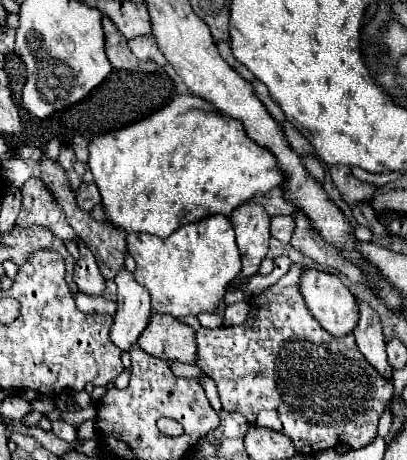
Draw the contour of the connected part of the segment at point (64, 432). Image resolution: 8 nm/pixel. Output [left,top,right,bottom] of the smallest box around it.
[53,419,77,443]

